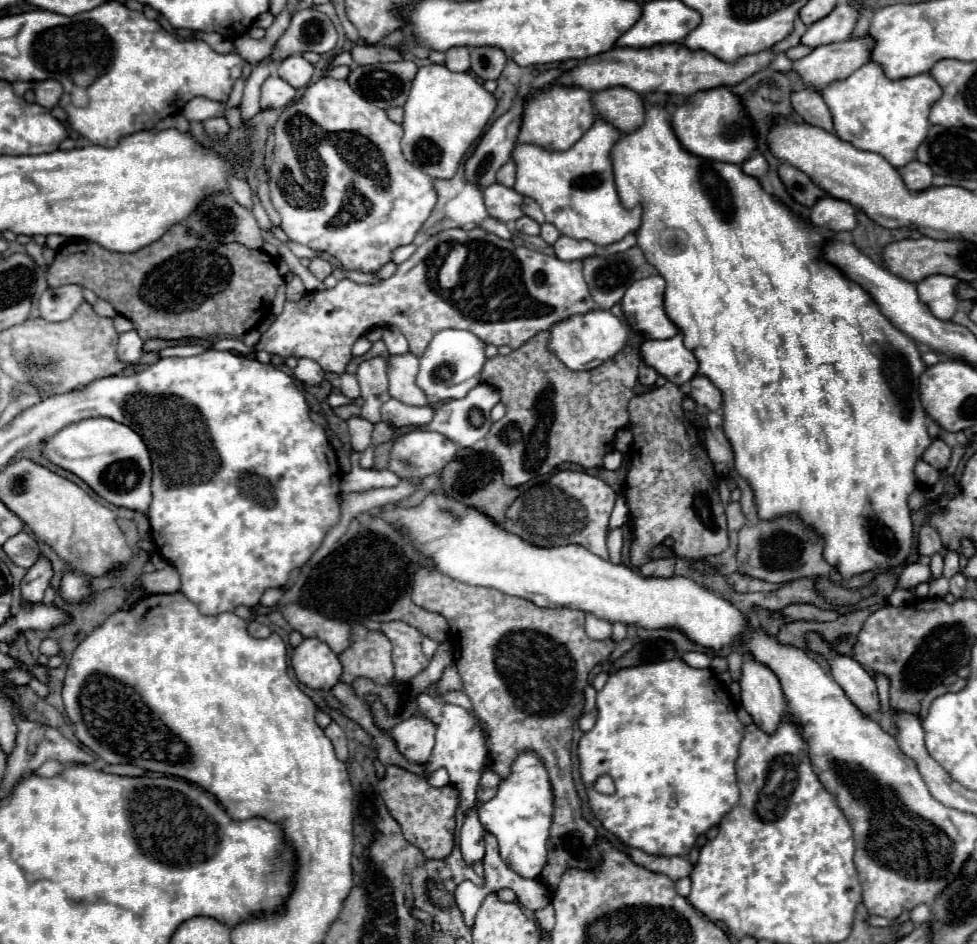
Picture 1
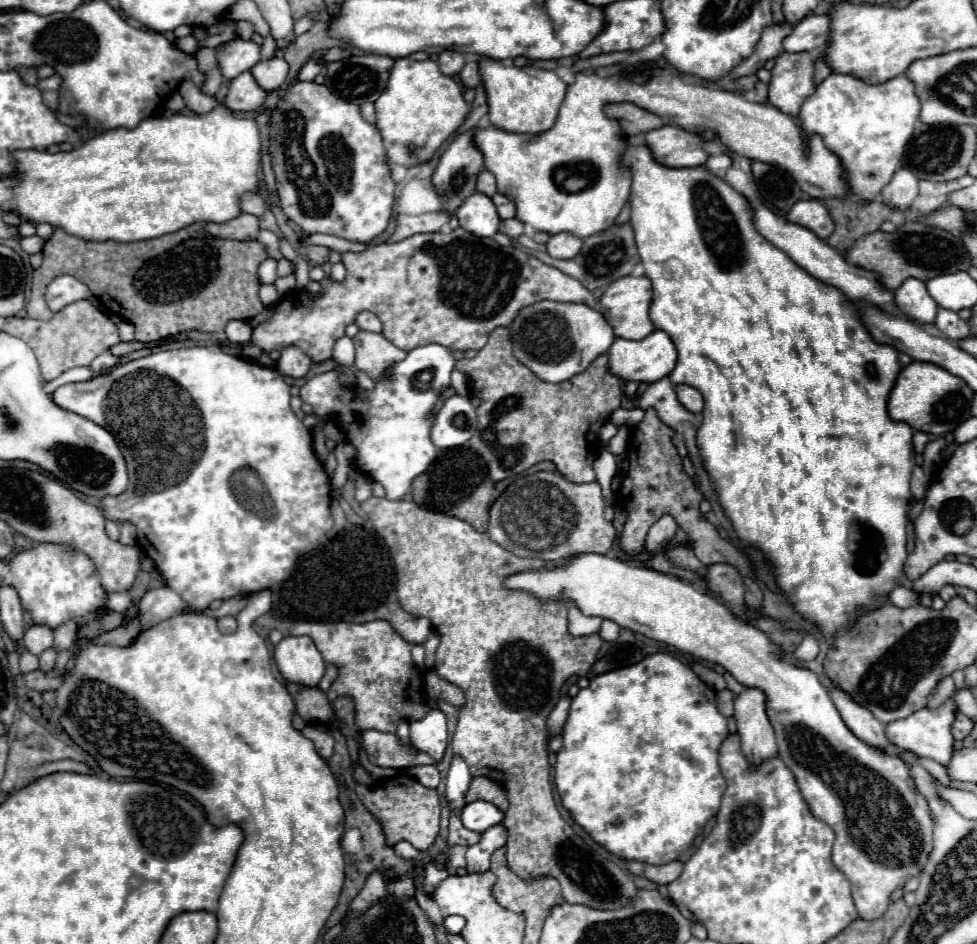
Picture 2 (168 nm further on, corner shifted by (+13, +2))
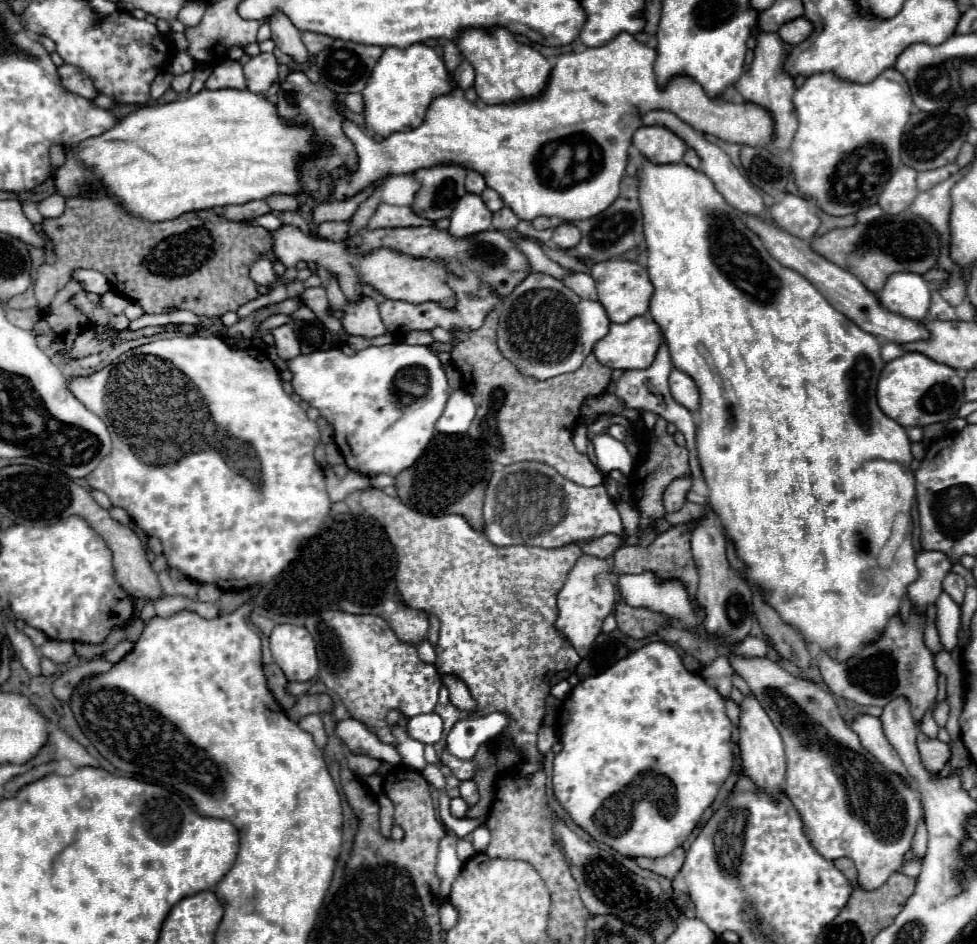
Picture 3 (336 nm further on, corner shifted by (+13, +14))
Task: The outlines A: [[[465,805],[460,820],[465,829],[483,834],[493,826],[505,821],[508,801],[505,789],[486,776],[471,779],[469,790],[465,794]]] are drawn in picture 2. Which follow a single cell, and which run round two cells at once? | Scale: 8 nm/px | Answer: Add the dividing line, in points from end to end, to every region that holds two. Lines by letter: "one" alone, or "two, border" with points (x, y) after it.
A: two, border (468, 803), (475, 799), (485, 799), (504, 811)

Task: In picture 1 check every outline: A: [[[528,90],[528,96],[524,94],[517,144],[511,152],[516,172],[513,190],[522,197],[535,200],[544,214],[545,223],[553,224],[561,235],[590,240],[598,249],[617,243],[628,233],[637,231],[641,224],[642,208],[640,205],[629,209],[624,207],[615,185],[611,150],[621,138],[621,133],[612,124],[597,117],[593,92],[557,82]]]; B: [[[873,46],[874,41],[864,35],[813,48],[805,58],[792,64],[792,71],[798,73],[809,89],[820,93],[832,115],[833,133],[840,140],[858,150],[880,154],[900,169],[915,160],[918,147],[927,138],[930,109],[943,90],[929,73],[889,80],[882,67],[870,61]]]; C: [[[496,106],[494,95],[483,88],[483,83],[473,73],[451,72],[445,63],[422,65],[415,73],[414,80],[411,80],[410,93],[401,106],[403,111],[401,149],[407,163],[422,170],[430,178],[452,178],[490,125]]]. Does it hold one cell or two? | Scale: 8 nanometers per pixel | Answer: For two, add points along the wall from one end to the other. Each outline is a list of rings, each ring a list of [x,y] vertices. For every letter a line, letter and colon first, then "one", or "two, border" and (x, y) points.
A: two, border (597, 118), (571, 146), (562, 150), (549, 149), (536, 143), (517, 143)
B: two, border (869, 61), (862, 64), (843, 79), (833, 81), (819, 92)
C: one

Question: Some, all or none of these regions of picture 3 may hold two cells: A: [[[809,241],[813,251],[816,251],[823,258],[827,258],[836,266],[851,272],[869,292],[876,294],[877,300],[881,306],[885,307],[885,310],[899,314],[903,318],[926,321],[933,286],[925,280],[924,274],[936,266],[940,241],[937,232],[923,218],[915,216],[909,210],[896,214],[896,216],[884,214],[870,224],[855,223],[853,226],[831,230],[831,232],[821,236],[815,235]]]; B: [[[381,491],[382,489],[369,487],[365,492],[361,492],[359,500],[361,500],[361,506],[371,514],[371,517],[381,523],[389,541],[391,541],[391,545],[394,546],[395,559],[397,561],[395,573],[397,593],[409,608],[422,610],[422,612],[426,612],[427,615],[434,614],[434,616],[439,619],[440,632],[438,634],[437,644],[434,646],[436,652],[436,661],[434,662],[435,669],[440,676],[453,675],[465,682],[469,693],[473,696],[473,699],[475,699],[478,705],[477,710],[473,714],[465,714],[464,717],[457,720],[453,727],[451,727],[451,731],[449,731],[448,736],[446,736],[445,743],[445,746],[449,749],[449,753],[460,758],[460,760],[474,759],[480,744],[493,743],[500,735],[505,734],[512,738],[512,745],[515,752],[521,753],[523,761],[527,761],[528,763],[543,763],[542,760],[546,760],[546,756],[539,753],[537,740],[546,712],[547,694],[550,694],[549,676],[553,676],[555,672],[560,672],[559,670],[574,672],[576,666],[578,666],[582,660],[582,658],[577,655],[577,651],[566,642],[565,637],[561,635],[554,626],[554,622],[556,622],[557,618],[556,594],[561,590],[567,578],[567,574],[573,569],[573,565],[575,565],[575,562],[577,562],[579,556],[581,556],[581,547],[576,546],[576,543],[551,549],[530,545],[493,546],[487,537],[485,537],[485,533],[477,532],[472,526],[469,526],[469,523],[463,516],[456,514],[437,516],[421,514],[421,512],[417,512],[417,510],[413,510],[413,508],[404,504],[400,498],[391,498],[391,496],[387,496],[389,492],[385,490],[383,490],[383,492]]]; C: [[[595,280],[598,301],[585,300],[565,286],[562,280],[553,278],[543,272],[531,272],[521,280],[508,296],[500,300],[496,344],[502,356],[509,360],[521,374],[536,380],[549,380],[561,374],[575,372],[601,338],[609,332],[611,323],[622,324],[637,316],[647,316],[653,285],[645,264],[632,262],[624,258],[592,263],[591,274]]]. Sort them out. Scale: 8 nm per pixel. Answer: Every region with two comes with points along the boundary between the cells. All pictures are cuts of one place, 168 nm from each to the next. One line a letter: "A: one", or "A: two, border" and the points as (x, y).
A: two, border (923, 275), (911, 271), (891, 273), (876, 294)
B: two, border (473, 714), (484, 715), (492, 711), (505, 713), (511, 720), (502, 733)
C: two, border (598, 300), (606, 311), (611, 322)

